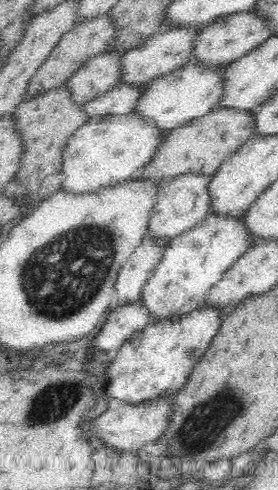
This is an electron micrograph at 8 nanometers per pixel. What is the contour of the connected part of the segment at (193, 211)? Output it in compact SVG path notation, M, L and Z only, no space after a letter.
M180 174L157 185L157 199L149 212L146 237L153 238L155 242L169 242L200 224L210 214L206 190L209 178L210 175L204 174Z

